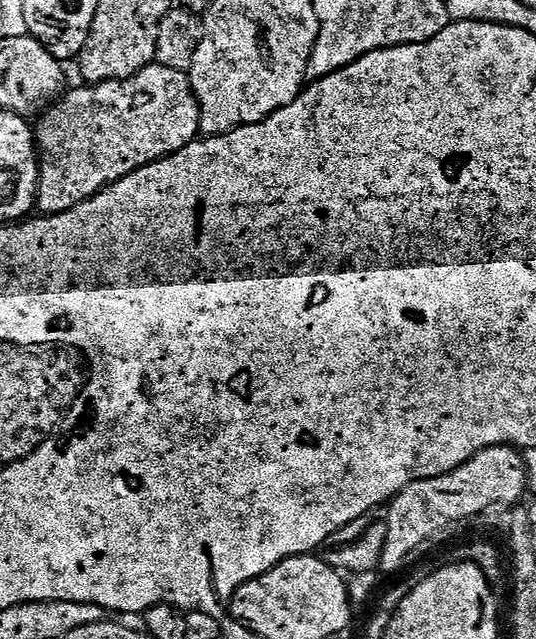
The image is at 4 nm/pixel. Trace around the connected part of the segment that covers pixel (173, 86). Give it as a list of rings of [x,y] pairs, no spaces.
[[[152,64],[121,80],[79,84],[76,90],[68,89],[58,101],[38,115],[33,129],[39,160],[35,206],[40,215],[72,210],[106,186],[112,186],[142,166],[176,154],[178,150],[185,149],[188,142],[196,141],[200,133],[199,104],[191,91],[188,75],[181,71],[174,66]]]

